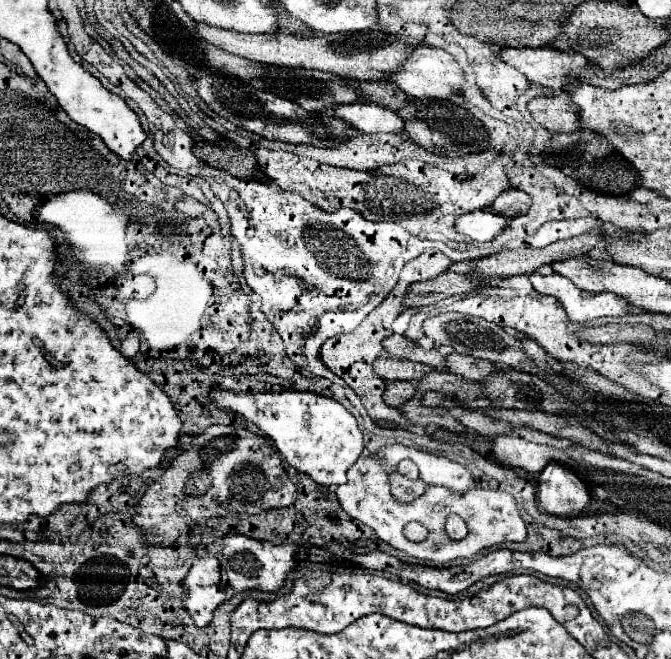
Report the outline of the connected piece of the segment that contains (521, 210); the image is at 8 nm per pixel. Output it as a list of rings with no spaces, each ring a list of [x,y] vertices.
[[[504,190],[492,204],[492,212],[504,216],[504,218],[514,218],[520,214],[526,214],[530,208],[532,200],[526,192],[522,190]]]

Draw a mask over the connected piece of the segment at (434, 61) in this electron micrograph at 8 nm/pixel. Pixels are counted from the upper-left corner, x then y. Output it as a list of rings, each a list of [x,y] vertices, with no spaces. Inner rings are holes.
[[[422,44],[422,46],[412,48],[410,54],[406,54],[404,64],[400,68],[392,70],[384,80],[396,84],[402,92],[406,92],[408,96],[414,96],[414,98],[442,98],[442,100],[446,100],[460,92],[460,88],[464,84],[464,74],[452,54],[448,54],[442,48]]]

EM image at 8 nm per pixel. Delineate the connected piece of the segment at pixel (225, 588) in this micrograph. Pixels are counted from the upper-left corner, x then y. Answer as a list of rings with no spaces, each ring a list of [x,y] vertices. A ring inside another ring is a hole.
[[[228,534],[206,548],[206,554],[194,556],[194,564],[190,568],[190,574],[184,580],[184,606],[194,618],[198,628],[206,628],[212,622],[214,610],[230,600],[234,594],[246,592],[246,590],[260,590],[266,594],[278,592],[284,582],[284,544],[274,546],[272,542],[260,542],[242,534]]]

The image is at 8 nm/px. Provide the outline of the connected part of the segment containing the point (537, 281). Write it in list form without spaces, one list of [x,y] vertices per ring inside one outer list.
[[[530,274],[530,282],[536,292],[558,298],[572,322],[590,322],[602,316],[626,316],[630,314],[630,304],[616,294],[590,294],[576,288],[572,280],[560,274]]]

